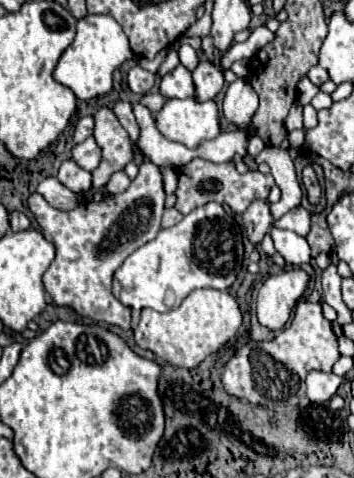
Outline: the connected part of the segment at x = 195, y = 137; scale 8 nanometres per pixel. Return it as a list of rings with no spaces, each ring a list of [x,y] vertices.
[[[169,100],[155,114],[155,122],[167,140],[187,148],[197,148],[201,142],[215,140],[221,134],[221,118],[213,100]]]

